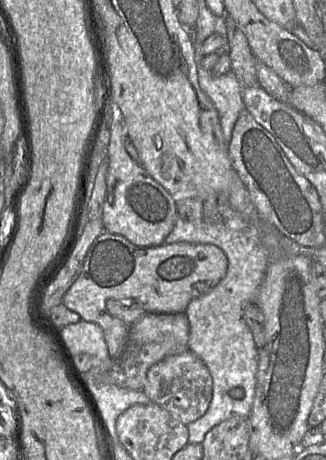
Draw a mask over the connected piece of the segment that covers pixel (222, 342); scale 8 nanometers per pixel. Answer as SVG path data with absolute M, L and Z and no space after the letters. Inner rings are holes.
M218 196L214 218L211 218L208 222L203 219L201 222L191 222L178 217L164 243L172 244L178 242L212 244L221 249L228 260L227 272L224 278L208 293L194 298L184 311L189 321L188 349L205 363L213 381L212 399L206 413L196 421L186 425L189 432L189 444L199 444L203 442L207 432L221 422L233 416L248 418L250 415L256 389L258 349L252 333L243 318L243 310L249 302L254 302L255 300L269 264L269 257L260 242L254 215L245 215L234 209L226 196ZM236 387L244 389L243 398L234 399L230 396L230 391Z

